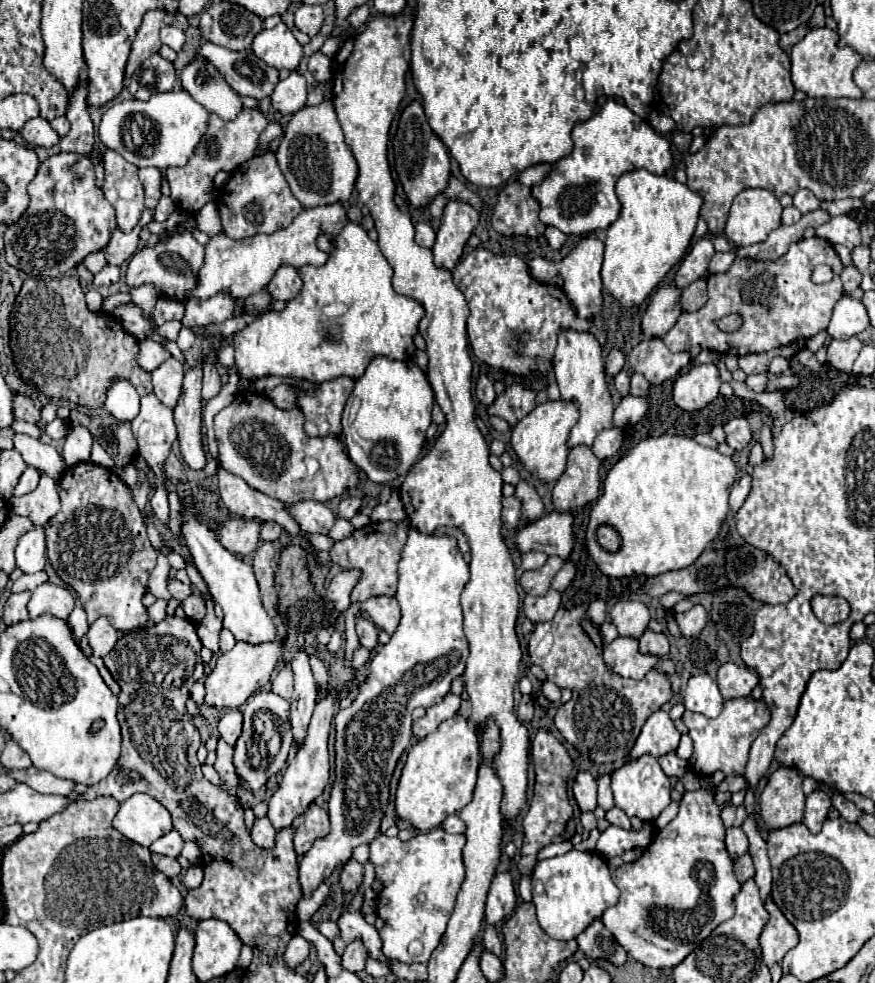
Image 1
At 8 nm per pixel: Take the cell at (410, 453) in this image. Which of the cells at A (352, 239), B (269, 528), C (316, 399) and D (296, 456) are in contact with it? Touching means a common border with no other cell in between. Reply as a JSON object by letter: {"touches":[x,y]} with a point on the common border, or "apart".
{"A":{"touches":[386,358]},"B":"apart","C":{"touches":[344,407]},"D":{"touches":[352,461]}}

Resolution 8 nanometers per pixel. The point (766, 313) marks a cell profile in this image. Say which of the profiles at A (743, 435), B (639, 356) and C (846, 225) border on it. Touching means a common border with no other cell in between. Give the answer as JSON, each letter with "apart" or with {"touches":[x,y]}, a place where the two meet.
{"A":"apart","B":{"touches":[670,349]},"C":{"touches":[825,239]}}

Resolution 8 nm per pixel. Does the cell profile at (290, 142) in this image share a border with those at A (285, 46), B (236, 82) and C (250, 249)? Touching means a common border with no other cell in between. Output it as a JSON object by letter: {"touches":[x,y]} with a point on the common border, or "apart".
{"A":"apart","B":"apart","C":{"touches":[324,205]}}

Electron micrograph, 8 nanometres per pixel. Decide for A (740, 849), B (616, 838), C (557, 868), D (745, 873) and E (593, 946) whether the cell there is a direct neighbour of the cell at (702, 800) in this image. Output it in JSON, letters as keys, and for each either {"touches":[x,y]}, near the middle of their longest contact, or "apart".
{"A":{"touches":[726,847]},"B":{"touches":[650,843]},"C":{"touches":[618,897]},"D":{"touches":[735,874]},"E":{"touches":[613,936]}}

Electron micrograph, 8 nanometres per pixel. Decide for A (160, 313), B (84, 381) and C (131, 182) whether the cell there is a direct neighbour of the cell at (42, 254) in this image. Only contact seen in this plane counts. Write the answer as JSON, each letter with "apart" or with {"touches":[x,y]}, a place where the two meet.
{"A":"apart","B":{"touches":[47,278]},"C":{"touches":[112,207]}}

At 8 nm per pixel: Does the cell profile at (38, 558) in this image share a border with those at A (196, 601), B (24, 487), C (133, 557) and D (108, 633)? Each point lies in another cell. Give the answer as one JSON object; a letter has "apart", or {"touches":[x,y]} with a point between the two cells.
{"A":"apart","B":"apart","C":{"touches":[45,546]},"D":"apart"}

